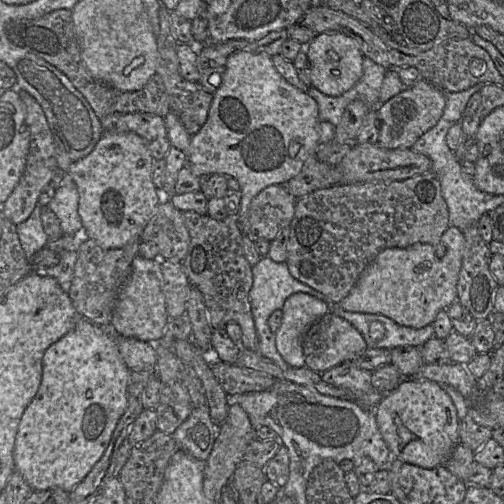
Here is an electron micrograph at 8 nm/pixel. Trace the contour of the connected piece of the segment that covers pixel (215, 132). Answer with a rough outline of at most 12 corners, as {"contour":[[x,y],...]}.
{"contour":[[267,53],[228,58],[192,135],[197,177],[240,185],[236,219],[315,155],[315,100]]}

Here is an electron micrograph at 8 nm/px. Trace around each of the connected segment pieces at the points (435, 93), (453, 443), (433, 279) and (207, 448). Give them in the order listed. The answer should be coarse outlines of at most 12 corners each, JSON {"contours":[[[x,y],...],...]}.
{"contours":[[[419,80],[376,106],[377,145],[408,149],[442,117],[445,93]],[[404,378],[375,416],[393,459],[444,466],[460,443],[455,405]],[[465,246],[384,249],[338,305],[415,329],[458,299]],[[209,407],[193,408],[173,437],[206,462],[218,433]]]}

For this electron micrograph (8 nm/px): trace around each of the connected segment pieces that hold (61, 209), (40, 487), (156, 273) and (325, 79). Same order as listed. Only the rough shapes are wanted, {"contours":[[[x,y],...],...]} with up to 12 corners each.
{"contours":[[[66,173],[47,205],[64,235],[85,229],[78,212],[79,192]],[[78,317],[45,351],[15,471],[70,493],[127,409],[131,370]],[[136,255],[111,324],[155,344],[169,320],[161,259]],[[338,31],[307,44],[311,86],[335,97],[363,74],[363,54]]]}

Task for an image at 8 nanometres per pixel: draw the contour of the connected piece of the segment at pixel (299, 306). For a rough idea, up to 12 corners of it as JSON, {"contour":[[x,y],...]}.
{"contour":[[297,292],[275,332],[290,367],[304,367],[304,336],[329,305]]}

